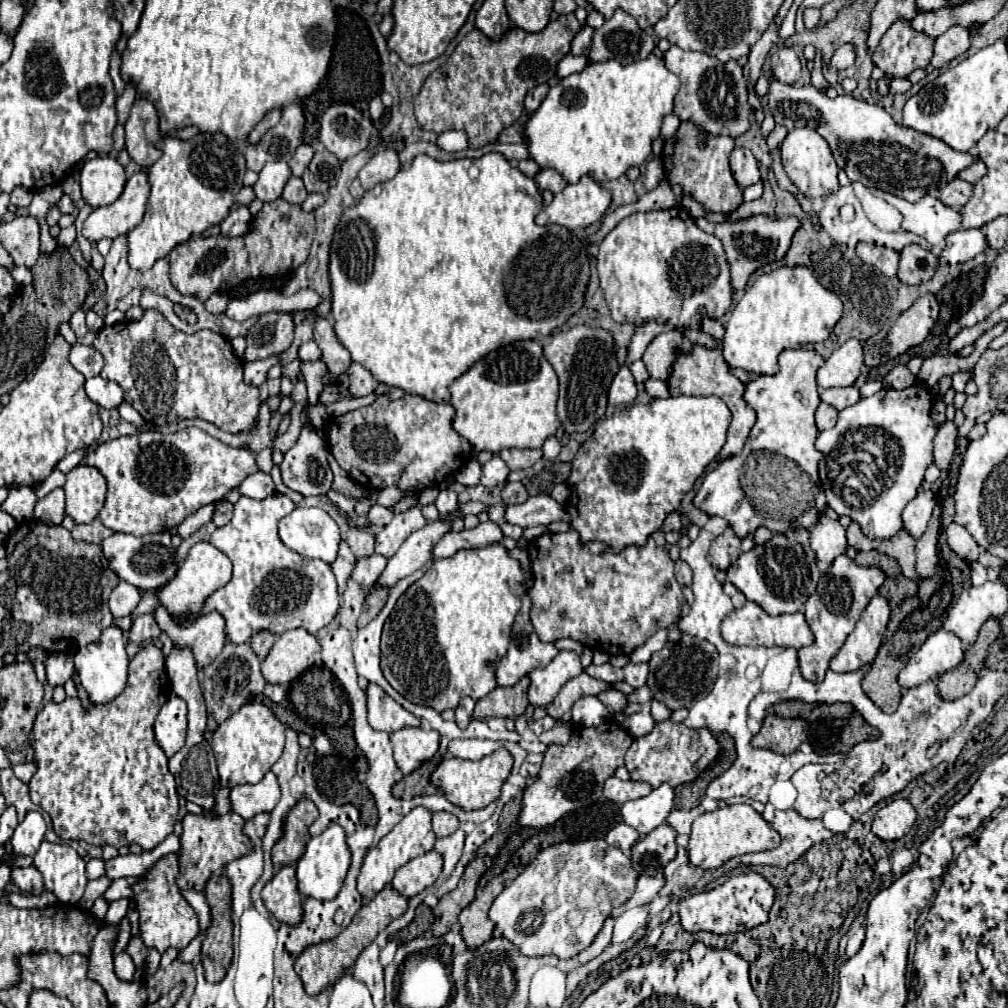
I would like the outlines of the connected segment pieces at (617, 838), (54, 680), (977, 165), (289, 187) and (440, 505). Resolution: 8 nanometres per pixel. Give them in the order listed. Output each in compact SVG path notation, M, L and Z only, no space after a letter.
M618 822L618 824L606 834L606 842L608 842L610 846L614 846L614 848L620 848L626 856L630 854L632 846L638 842L638 838L640 838L640 834L638 834L634 828L630 828L628 824L624 824L624 822Z
M50 654L46 660L46 678L52 686L64 684L72 678L74 672L74 656L72 654Z
M976 158L976 162L972 162L968 168L964 168L964 170L958 174L958 178L974 184L978 178L982 178L982 174L986 174L986 166L984 166L984 162L982 162L980 158Z
M290 176L290 180L284 186L282 198L288 200L288 202L292 202L292 204L302 204L306 200L306 196L308 196L308 192L306 192L302 180L296 178L296 176Z
M440 490L434 506L438 508L438 512L444 516L448 512L452 512L456 506L458 506L458 498L456 498L456 492L452 490Z

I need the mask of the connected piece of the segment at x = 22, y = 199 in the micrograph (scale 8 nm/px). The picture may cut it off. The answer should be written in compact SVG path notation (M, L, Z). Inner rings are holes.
M18 186L18 190L12 190L12 194L10 194L10 204L18 206L18 208L28 206L30 200L32 200L32 194L26 188L22 188L22 186Z

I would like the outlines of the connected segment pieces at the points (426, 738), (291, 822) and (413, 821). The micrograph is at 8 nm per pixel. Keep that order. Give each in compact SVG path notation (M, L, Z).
M402 728L390 734L390 742L394 748L396 766L402 774L410 774L422 762L430 760L438 750L440 734L436 730L422 730L422 728Z
M306 796L290 808L282 824L282 836L272 848L272 862L276 870L284 864L294 864L298 860L298 854L302 854L302 846L306 846L306 838L310 838L308 826L316 818L318 808Z
M416 806L414 810L410 810L378 844L376 848L370 848L362 868L360 868L360 876L358 876L358 892L362 894L362 898L368 902L372 900L384 886L390 884L390 880L394 878L394 872L404 866L408 860L426 854L432 850L434 846L434 832L432 832L432 812L426 810L424 806Z

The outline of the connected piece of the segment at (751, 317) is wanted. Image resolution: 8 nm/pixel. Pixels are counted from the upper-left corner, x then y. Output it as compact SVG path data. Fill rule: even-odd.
M778 268L762 274L734 308L726 334L722 338L722 354L730 368L744 368L750 374L776 374L776 358L786 348L800 348L808 342L824 342L842 316L842 302L826 290L810 270Z

